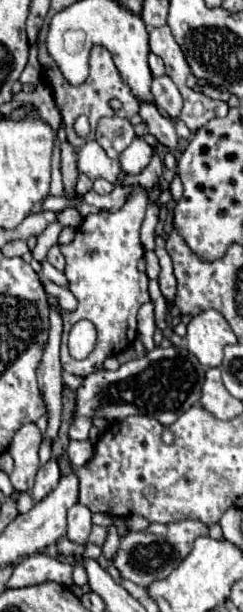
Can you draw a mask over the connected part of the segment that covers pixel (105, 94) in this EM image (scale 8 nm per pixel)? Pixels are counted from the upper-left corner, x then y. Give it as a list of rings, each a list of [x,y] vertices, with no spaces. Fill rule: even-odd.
[[[48,24],[42,26],[40,34],[38,34],[38,62],[42,64],[44,68],[44,80],[50,84],[52,88],[52,94],[54,94],[54,102],[62,114],[62,120],[66,124],[66,134],[68,134],[68,142],[74,146],[74,148],[82,148],[88,140],[94,138],[94,130],[96,130],[96,124],[100,118],[104,116],[118,116],[118,118],[132,118],[136,112],[138,112],[138,100],[132,96],[130,88],[126,84],[122,84],[122,78],[114,66],[113,58],[110,56],[110,52],[102,46],[98,46],[98,50],[92,50],[90,54],[90,76],[88,80],[82,84],[82,86],[68,86],[68,82],[64,80],[64,76],[60,74],[60,70],[54,68],[54,62],[52,62],[52,56],[48,54],[46,50],[46,34],[48,34]],[[112,98],[118,98],[122,102],[122,110],[112,110],[110,108],[110,100]],[[78,116],[88,116],[90,118],[90,128],[92,128],[92,134],[88,138],[80,138],[78,134],[74,134],[74,120]]]

